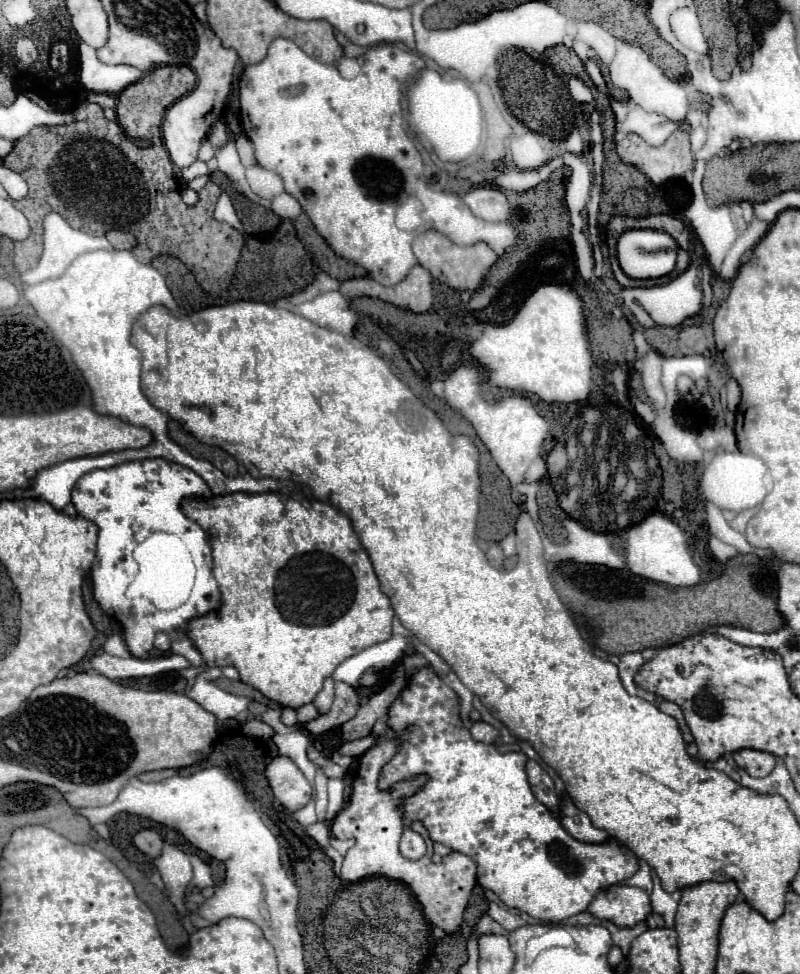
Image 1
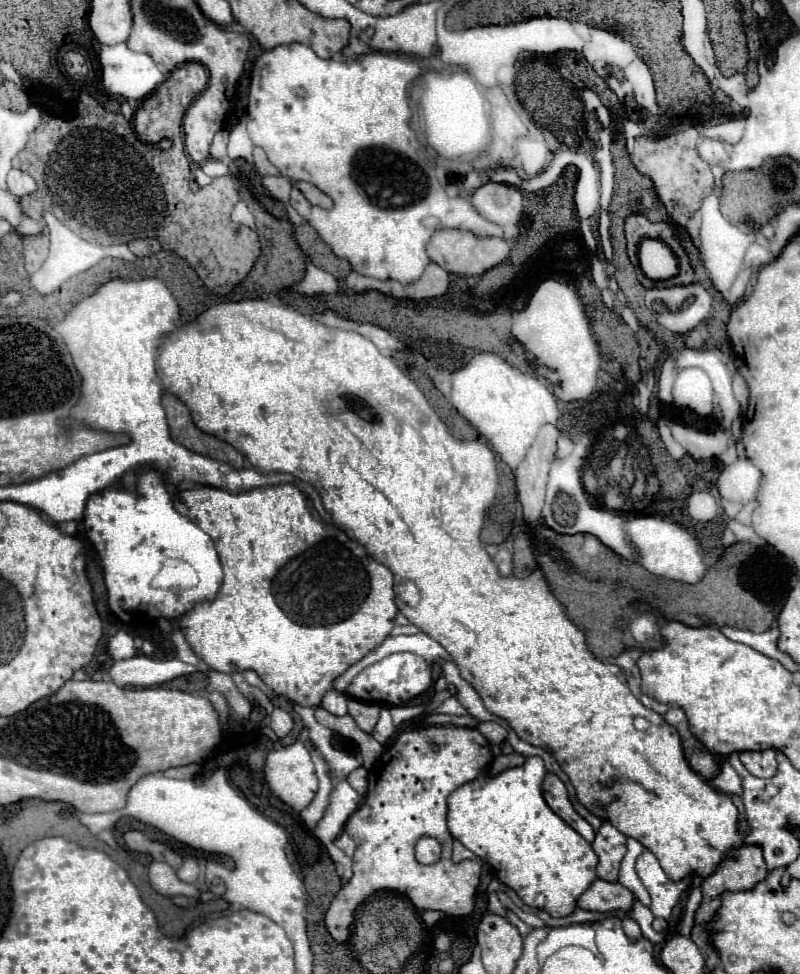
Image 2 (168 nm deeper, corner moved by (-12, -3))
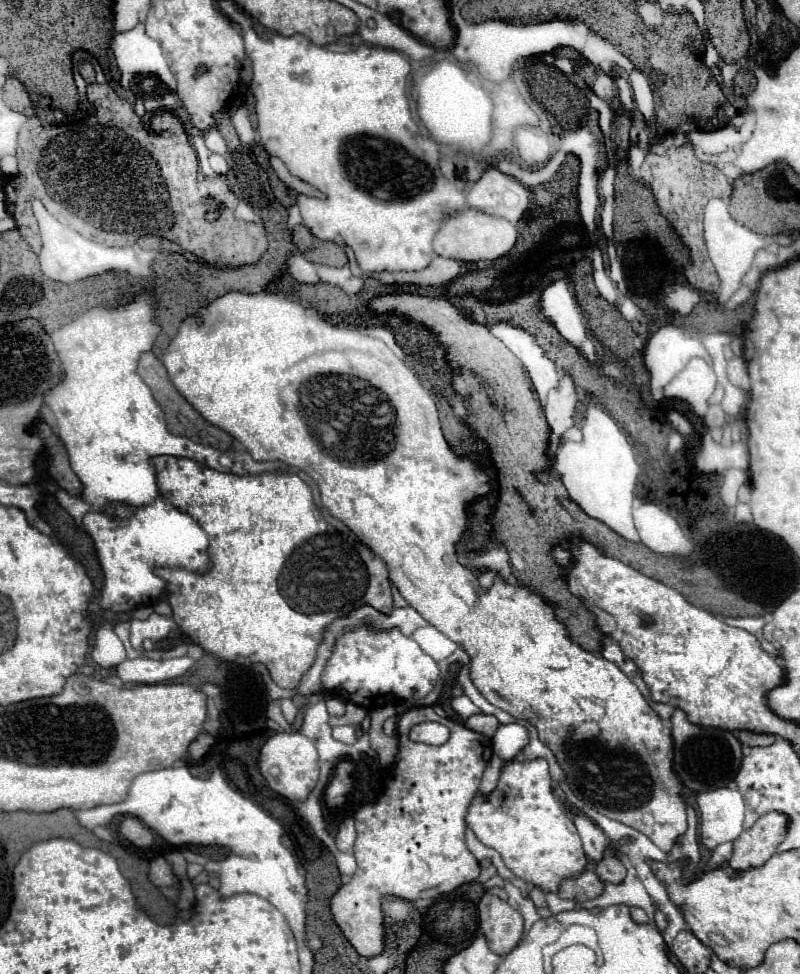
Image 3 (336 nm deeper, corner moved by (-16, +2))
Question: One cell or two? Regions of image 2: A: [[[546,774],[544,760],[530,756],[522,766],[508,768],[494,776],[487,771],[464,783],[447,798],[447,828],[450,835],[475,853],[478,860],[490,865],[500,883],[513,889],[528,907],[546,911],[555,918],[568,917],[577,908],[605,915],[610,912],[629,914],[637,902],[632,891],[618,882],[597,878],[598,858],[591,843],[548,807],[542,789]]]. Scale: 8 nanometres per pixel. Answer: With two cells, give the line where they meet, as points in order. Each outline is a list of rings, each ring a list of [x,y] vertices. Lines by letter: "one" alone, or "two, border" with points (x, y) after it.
A: two, border (597, 878), (576, 900), (577, 907)

